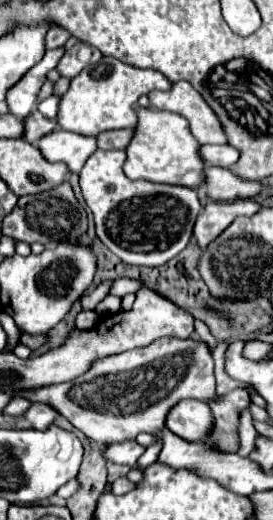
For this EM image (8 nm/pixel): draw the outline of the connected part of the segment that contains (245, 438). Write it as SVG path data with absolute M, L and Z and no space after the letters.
M248 409L242 412L240 416L240 422L238 422L238 438L240 438L240 446L254 446L254 440L256 440L256 430L252 426L252 416Z

